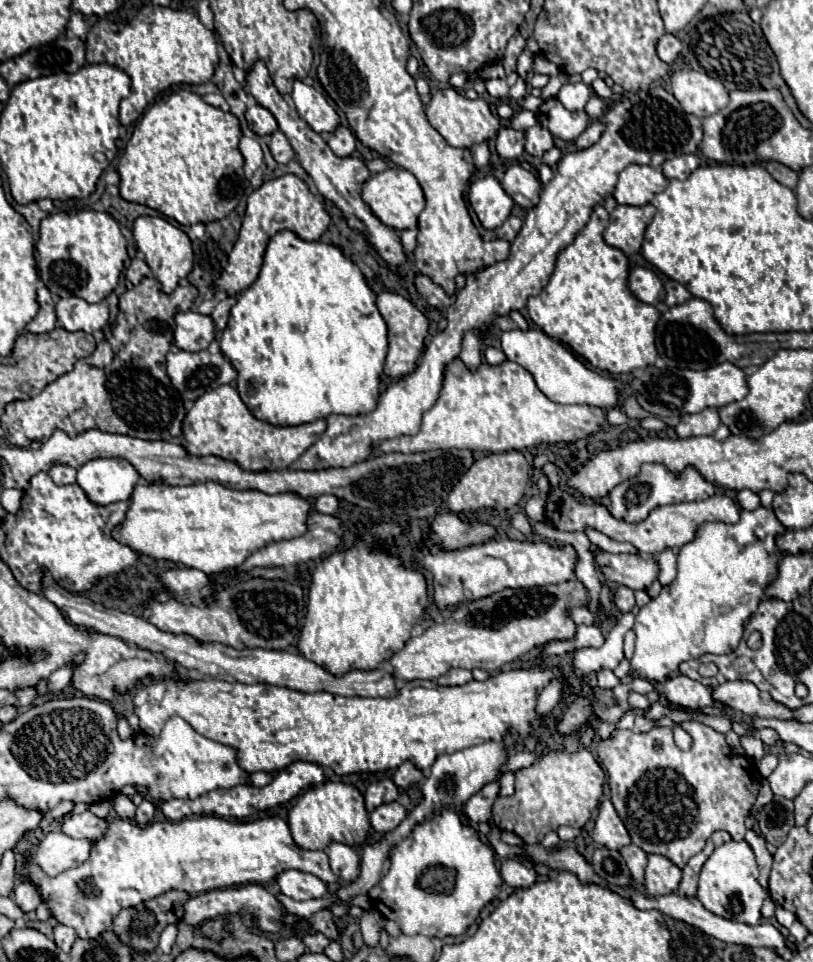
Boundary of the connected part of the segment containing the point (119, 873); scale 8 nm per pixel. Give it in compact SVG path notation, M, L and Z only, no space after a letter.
M194 816L178 822L152 822L148 826L116 818L108 822L106 834L94 844L84 864L54 878L44 874L34 862L32 850L24 856L26 862L18 870L20 878L38 890L60 924L74 928L84 940L94 940L104 930L110 930L114 916L122 908L152 900L168 890L184 890L196 896L240 884L264 884L290 868L310 872L326 884L336 884L340 880L330 870L326 852L298 848L290 836L288 824L280 818L230 822L214 816Z

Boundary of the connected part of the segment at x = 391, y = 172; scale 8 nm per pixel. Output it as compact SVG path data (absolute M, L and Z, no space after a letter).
M388 168L380 174L372 174L362 188L362 200L370 206L372 214L394 230L410 230L416 228L418 214L424 208L424 194L418 180L404 168Z

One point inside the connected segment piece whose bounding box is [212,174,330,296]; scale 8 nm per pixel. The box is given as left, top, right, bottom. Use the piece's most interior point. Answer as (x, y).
(285, 203)

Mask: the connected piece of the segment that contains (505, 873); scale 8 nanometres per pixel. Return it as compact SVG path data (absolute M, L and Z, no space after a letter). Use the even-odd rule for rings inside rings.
M506 860L500 866L500 874L504 878L504 882L512 888L528 888L536 882L538 874L530 864L518 862L518 860Z

